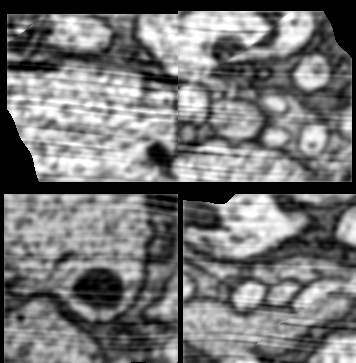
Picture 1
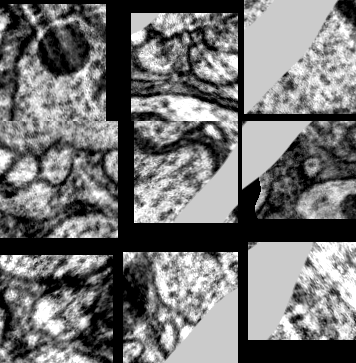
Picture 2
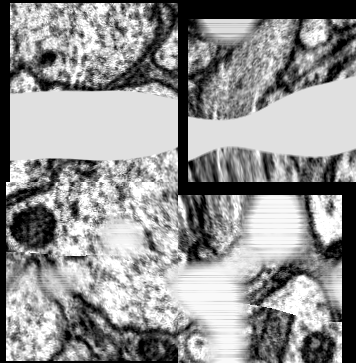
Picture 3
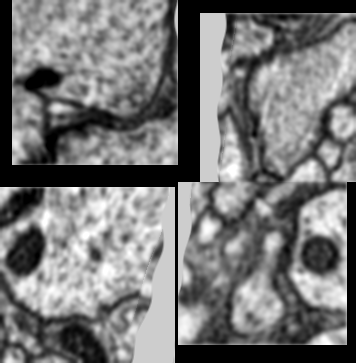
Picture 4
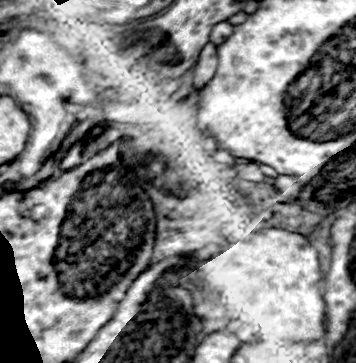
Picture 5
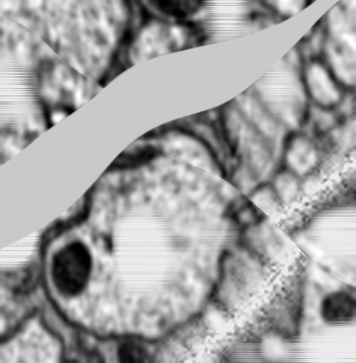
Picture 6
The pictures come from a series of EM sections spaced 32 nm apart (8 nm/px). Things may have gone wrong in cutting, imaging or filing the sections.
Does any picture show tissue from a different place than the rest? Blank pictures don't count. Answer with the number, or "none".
5

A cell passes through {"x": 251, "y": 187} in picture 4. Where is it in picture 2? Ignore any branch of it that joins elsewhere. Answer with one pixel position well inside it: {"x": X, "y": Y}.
{"x": 160, "y": 57}

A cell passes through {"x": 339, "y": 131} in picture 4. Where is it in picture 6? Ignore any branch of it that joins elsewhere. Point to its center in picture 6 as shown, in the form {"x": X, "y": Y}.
{"x": 301, "y": 158}

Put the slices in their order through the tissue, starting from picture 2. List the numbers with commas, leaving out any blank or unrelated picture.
2, 6, 3, 1, 4

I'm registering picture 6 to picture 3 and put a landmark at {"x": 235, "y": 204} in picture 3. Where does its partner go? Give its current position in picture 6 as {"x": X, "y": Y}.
{"x": 270, "y": 163}

